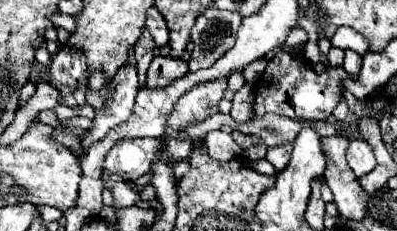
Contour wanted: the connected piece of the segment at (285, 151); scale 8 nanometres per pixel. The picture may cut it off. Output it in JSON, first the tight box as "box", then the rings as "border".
{"box":[266,143,290,171],"border":[[[290,143],[288,145],[280,145],[280,147],[274,147],[274,149],[268,149],[268,153],[266,153],[266,159],[278,169],[278,171],[282,171],[282,169],[286,169],[286,163],[290,161]]]}

